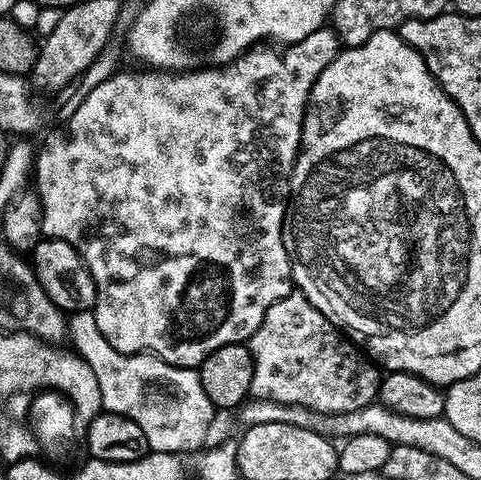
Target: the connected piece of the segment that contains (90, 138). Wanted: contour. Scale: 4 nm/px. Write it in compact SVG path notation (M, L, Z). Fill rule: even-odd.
M324 28L313 32L309 36L305 36L305 40L290 43L286 47L284 54L278 54L275 50L259 50L263 48L252 48L239 55L234 62L228 62L218 68L196 68L190 72L147 72L151 74L125 74L118 72L111 78L98 84L97 87L86 96L85 102L81 104L81 108L74 112L71 117L66 119L67 127L64 130L55 130L43 142L43 147L38 147L37 157L34 159L33 165L33 182L39 185L37 191L38 197L43 204L43 233L49 238L60 238L69 244L73 244L73 248L83 258L83 262L89 268L89 272L95 281L95 304L93 311L96 318L96 326L100 330L105 340L109 342L119 353L123 354L153 354L161 360L168 362L169 365L181 367L198 367L199 363L205 360L205 356L209 356L209 352L213 352L217 348L221 348L230 342L246 343L257 332L257 328L261 324L261 320L265 316L265 312L269 312L269 308L273 308L273 304L277 304L277 300L281 300L285 296L289 296L293 292L293 279L291 277L291 261L287 255L287 249L283 243L283 215L287 213L287 203L289 201L289 179L291 169L295 167L295 157L299 154L299 141L301 140L301 132L303 131L303 112L307 109L307 97L311 94L313 84L317 80L317 76L321 76L321 72L335 59L336 54L341 49L341 39L334 29Z

